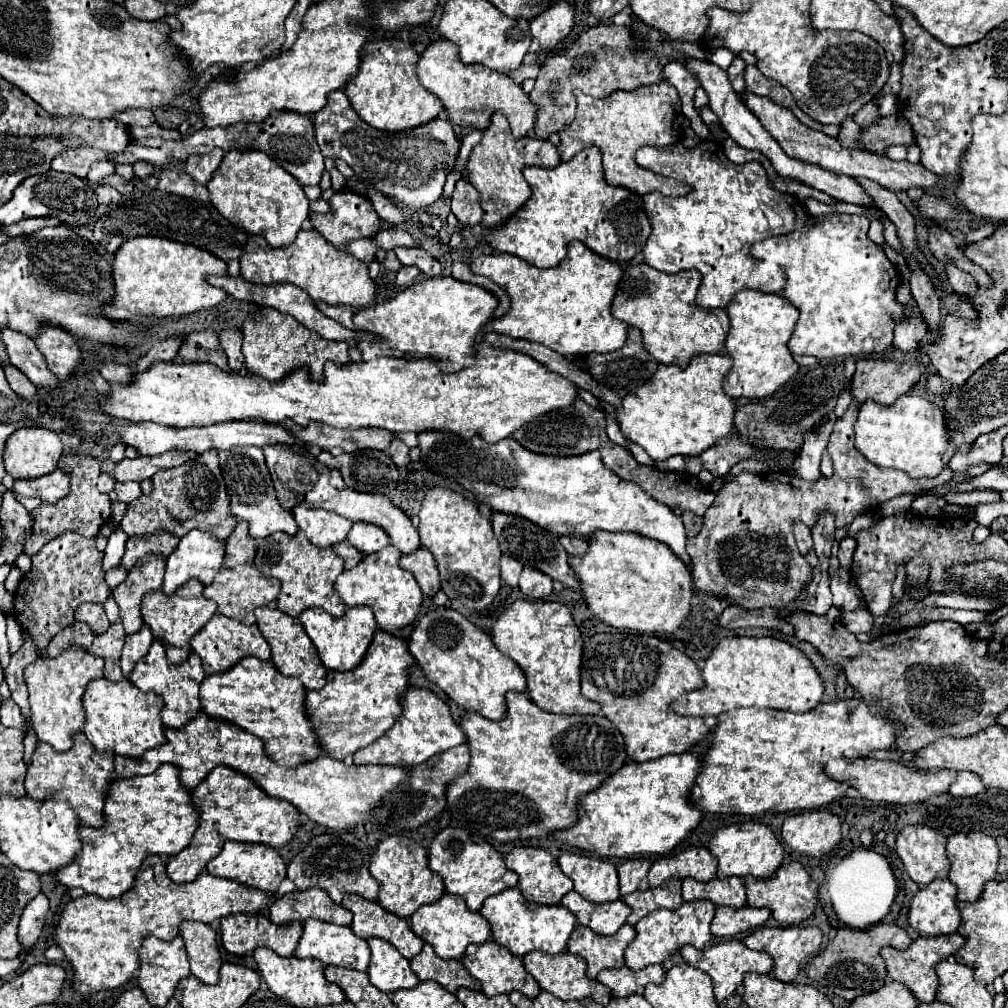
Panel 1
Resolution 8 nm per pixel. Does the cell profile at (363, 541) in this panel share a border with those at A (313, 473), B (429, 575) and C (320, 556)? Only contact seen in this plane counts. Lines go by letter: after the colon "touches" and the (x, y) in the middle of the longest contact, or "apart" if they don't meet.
A: touches (376, 525)
B: apart
C: apart

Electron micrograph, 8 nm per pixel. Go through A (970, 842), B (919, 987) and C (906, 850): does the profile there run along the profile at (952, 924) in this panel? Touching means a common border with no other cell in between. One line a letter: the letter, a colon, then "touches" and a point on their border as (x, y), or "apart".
A: touches (956, 887)
B: touches (937, 935)
C: touches (934, 879)

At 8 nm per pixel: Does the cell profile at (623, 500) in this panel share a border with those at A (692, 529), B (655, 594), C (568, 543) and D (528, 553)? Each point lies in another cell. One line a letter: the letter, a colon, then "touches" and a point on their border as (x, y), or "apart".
A: touches (684, 527)
B: touches (646, 537)
C: touches (574, 536)
D: touches (529, 520)

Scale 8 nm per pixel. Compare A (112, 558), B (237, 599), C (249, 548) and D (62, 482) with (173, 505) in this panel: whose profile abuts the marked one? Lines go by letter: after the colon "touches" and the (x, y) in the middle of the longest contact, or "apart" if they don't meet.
A: touches (123, 531)
B: apart
C: touches (232, 530)
D: apart

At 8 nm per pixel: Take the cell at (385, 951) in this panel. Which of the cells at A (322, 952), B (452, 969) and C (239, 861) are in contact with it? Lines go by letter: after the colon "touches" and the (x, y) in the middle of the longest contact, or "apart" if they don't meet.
A: touches (370, 953)
B: touches (413, 971)
C: apart

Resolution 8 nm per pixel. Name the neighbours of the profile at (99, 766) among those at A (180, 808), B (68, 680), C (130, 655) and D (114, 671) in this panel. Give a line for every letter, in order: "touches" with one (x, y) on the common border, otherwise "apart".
A: touches (103, 809)
B: touches (57, 749)
C: apart
D: apart

